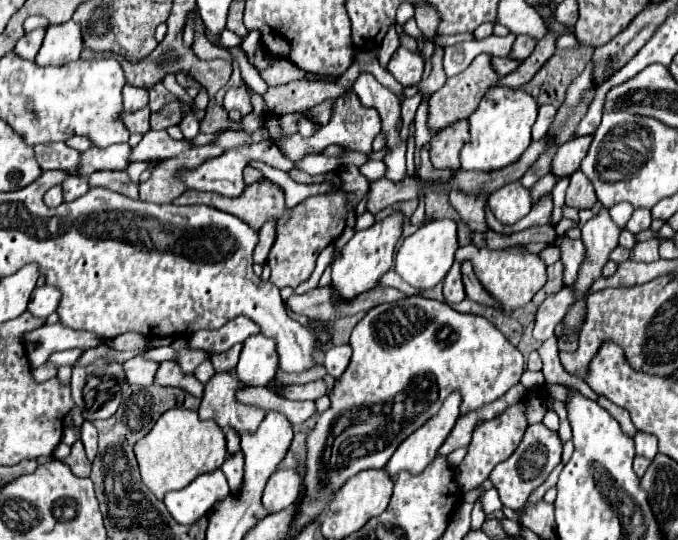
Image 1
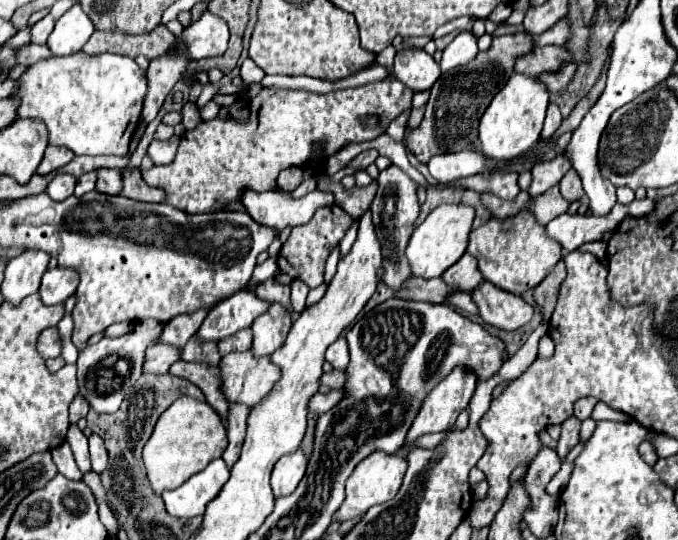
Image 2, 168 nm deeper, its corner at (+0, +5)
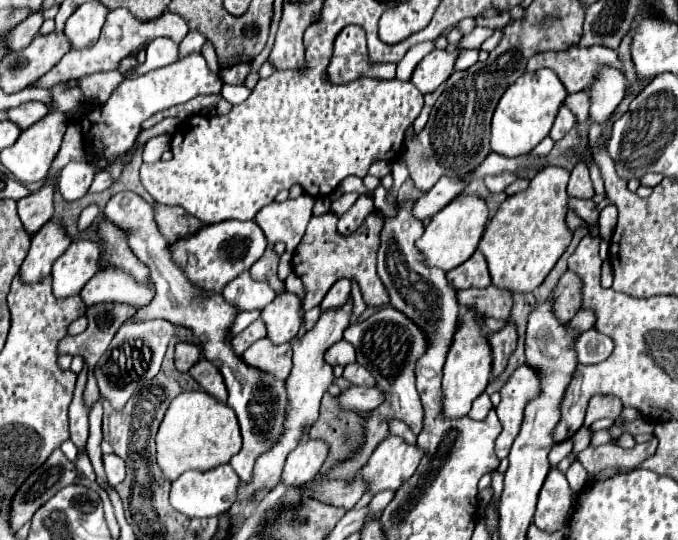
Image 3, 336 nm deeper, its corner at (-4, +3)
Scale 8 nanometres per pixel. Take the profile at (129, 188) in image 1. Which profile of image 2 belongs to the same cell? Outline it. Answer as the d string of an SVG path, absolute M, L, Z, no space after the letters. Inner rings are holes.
M140 169L132 173L124 173L122 177L124 177L124 189L122 189L124 197L144 201L144 203L164 203L166 201L166 193L162 189L148 187L144 183L144 179L140 177Z

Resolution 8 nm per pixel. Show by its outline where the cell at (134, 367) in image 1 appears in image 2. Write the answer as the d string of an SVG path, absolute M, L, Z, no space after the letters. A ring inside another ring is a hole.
M158 343L152 345L146 353L146 361L144 361L144 373L158 373L164 375L170 371L170 365L180 361L180 349L174 345L166 345L166 343Z

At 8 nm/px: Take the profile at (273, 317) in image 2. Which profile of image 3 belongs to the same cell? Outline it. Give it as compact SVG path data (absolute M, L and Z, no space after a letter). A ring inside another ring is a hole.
M280 293L268 307L260 311L262 321L266 323L268 339L274 345L284 345L296 337L300 331L300 313L298 297L294 293Z

